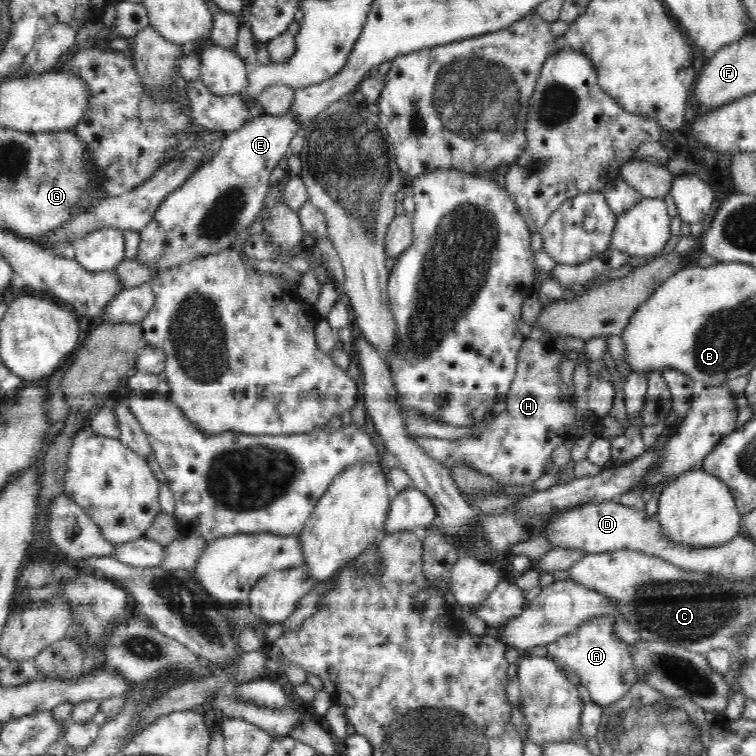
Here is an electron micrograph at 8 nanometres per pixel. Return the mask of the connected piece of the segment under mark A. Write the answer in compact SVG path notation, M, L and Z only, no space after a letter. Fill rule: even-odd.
M602 616L584 622L546 645L551 656L565 669L576 672L580 677L580 687L586 689L591 702L606 706L621 699L636 682L644 682L638 677L633 658L630 656L630 645L614 636L613 626L617 618Z

